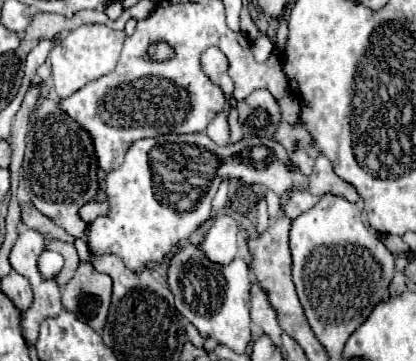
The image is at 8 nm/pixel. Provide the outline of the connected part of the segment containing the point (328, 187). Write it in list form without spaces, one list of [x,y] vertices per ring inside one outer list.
[[[321,154],[317,160],[315,160],[315,168],[313,168],[313,174],[309,176],[309,182],[307,182],[307,190],[315,196],[323,196],[323,194],[337,194],[349,202],[359,202],[359,194],[357,190],[347,184],[345,180],[341,180],[333,168],[331,168],[331,162]]]

